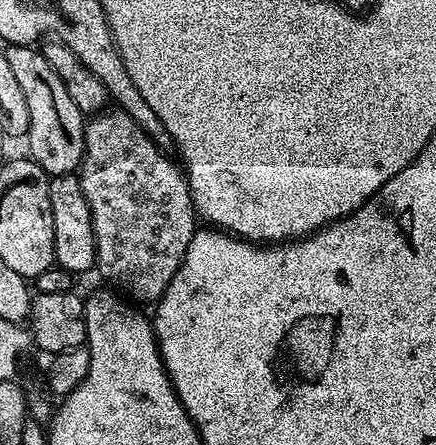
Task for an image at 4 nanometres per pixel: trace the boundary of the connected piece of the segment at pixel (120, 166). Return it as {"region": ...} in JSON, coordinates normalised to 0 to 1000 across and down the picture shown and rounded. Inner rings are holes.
{"region":[[[275,243],[243,245],[195,276],[195,351],[181,398],[213,497],[220,604],[252,645],[314,683],[351,683],[378,663],[447,524],[431,398],[378,346]]]}

